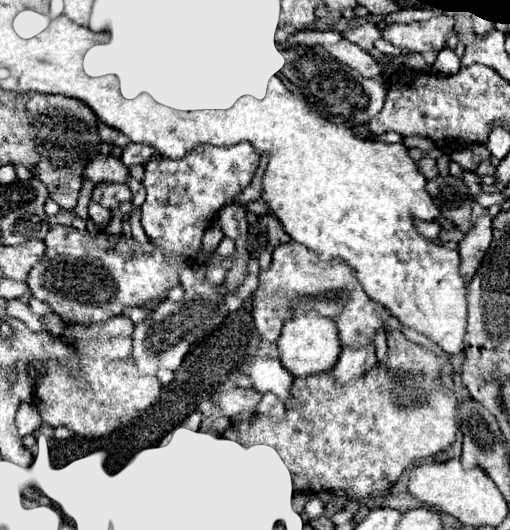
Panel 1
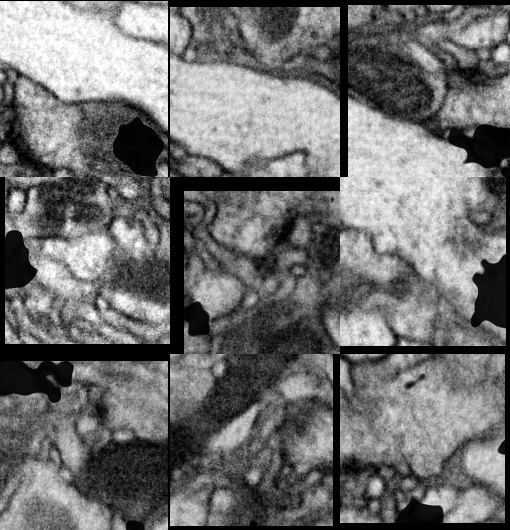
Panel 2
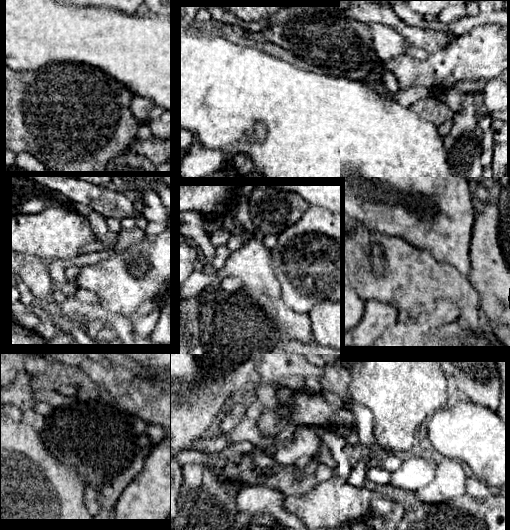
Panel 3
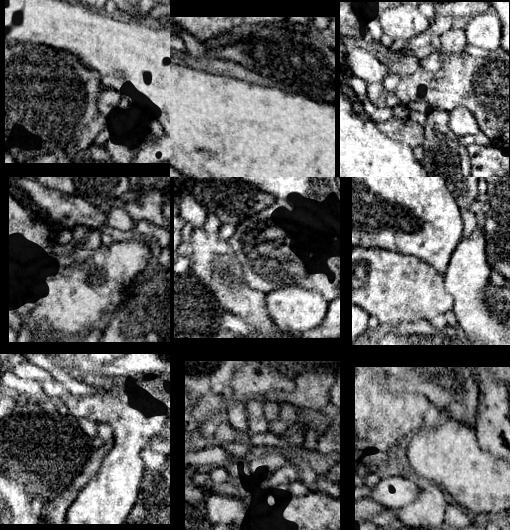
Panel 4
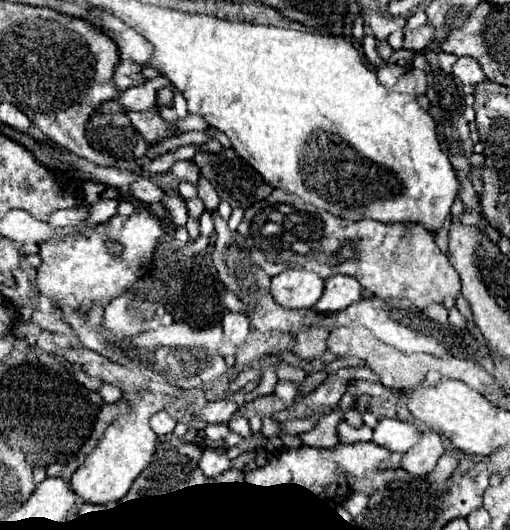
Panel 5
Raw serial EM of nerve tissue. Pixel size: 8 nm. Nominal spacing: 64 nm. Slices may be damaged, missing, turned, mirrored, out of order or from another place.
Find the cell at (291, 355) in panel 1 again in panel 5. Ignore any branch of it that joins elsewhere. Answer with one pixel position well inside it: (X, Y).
(297, 289)

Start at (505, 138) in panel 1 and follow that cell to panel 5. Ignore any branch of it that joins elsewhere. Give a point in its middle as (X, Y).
(469, 70)

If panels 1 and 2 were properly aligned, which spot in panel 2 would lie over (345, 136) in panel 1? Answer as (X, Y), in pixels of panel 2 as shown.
(411, 134)

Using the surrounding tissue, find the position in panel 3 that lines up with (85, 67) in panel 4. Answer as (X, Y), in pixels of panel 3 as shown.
(118, 74)

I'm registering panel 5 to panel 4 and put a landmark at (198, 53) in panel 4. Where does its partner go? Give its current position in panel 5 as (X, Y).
(233, 0)

